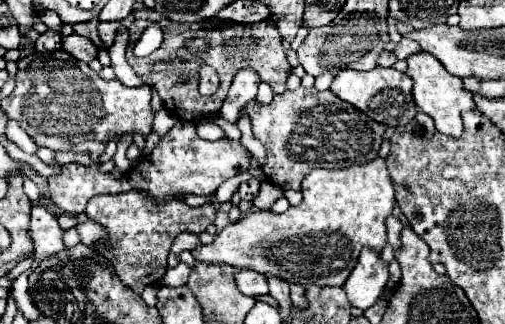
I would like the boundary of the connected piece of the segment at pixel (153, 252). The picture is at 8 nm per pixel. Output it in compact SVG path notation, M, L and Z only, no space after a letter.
M141 190L93 196L85 212L91 220L105 226L111 238L111 250L105 246L95 246L95 250L113 262L121 282L133 288L137 294L141 294L147 284L159 284L159 276L163 276L167 270L167 254L179 232L201 234L215 220L215 206L211 202L191 208L179 198L165 198L165 202L157 202L153 196Z

